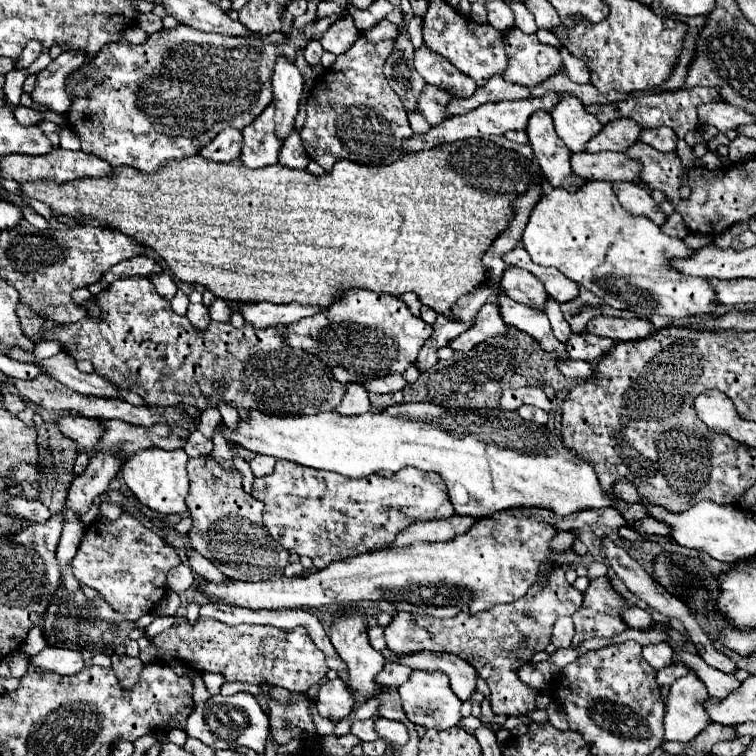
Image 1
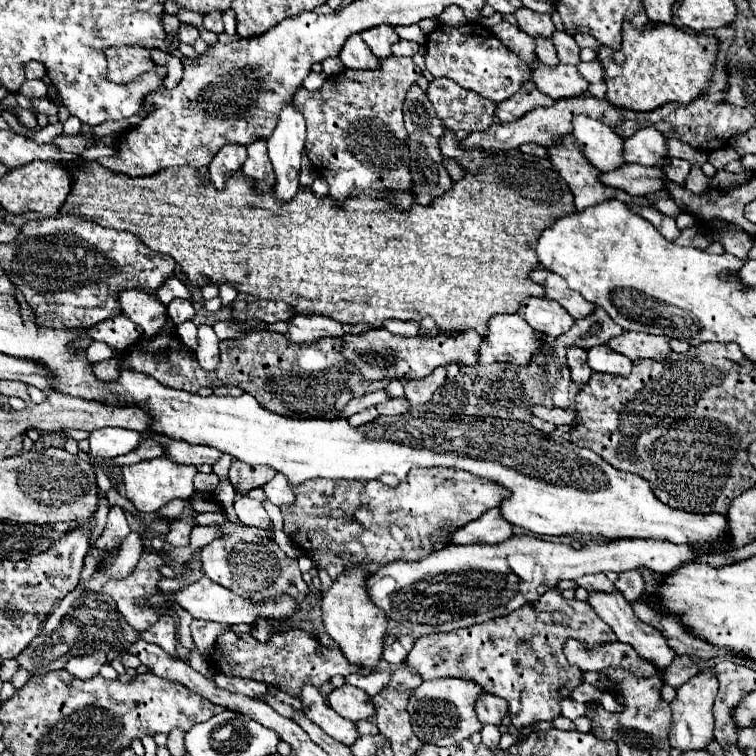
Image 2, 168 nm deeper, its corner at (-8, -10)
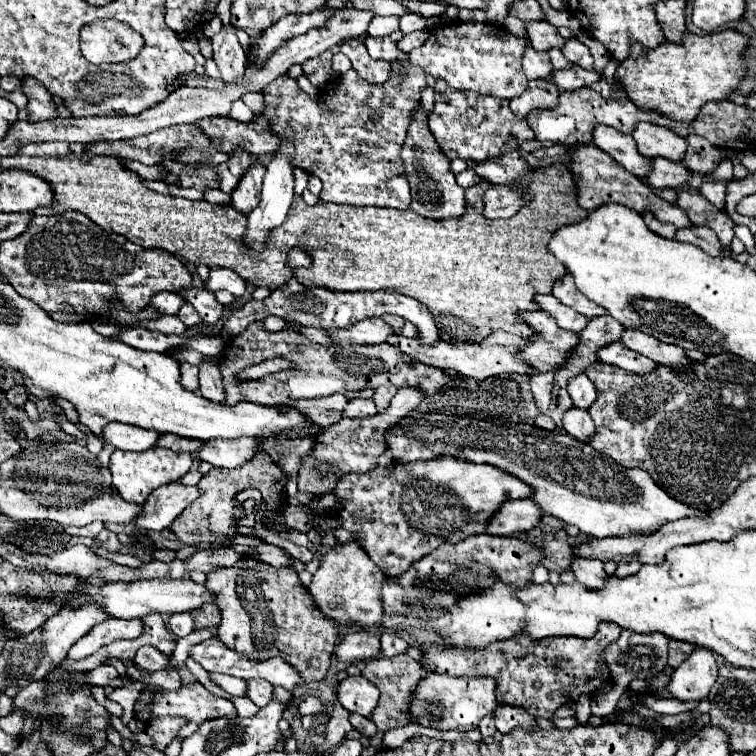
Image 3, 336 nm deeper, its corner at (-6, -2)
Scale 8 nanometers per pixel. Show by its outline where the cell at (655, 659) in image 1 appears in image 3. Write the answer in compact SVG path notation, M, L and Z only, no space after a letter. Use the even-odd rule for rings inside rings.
M572 555L570 569L576 575L576 579L590 589L600 589L608 577L604 571L604 563L600 559L592 559L592 557Z

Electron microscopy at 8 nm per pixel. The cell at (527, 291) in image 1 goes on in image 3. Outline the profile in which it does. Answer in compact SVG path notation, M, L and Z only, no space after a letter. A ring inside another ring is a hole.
M536 295L536 303L542 311L548 311L562 329L580 333L588 325L588 317L580 315L578 311L572 311L570 307L562 305L554 295Z

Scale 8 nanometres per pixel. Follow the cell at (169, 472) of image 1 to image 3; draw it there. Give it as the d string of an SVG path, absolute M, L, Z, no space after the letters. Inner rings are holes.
M116 449L110 457L112 485L126 501L134 501L134 503L144 503L150 491L154 491L156 487L182 479L190 471L190 467L192 467L190 453L174 453L170 449L148 449L144 453L130 453L130 451L126 453Z

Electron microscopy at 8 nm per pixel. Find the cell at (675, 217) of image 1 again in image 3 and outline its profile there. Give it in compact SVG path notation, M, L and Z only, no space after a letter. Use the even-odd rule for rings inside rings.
M688 227L688 229L678 229L676 233L678 241L686 241L692 243L696 247L700 247L704 253L708 255L716 255L716 257L730 257L730 249L724 247L716 233L710 227Z

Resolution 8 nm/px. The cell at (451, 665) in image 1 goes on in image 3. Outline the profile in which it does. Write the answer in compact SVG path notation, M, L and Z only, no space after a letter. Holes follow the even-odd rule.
M500 705L494 711L494 719L496 719L496 727L500 733L512 733L514 729L524 729L524 731L532 731L536 727L536 719L520 709L520 707L510 707L510 705Z

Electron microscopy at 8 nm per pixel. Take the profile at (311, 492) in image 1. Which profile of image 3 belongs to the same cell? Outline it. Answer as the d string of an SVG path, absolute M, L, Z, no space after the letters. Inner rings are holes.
M438 457L432 461L416 461L416 463L392 463L390 467L380 467L368 471L364 475L344 475L336 485L336 495L342 503L348 503L348 531L336 529L336 539L340 543L356 539L372 561L384 571L386 577L398 577L404 573L414 561L422 559L430 551L434 551L442 543L458 543L468 539L470 535L486 533L486 525L498 507L506 501L526 499L532 495L532 487L524 485L524 481L500 471L500 467L478 465L470 461L460 461L452 457Z

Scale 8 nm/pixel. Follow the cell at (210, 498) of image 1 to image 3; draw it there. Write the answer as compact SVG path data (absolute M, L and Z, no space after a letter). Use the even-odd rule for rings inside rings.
M240 559L238 565L232 569L220 569L220 571L208 573L206 585L208 585L208 591L216 595L216 605L222 615L222 621L218 627L218 639L228 649L242 653L252 661L282 657L300 673L304 681L324 679L338 641L338 625L320 613L308 589L300 585L294 569L276 569L272 565L260 563L254 559Z

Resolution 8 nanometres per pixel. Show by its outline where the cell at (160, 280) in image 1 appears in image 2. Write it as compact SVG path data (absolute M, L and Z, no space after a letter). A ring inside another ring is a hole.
M172 299L168 303L168 315L172 317L172 321L176 325L180 325L180 323L194 317L194 307L192 307L192 303L188 299Z

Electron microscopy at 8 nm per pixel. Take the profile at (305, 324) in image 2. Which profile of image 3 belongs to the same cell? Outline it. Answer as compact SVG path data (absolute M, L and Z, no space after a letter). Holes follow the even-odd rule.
M378 317L364 319L350 329L338 329L332 333L334 343L338 345L378 345L386 343L388 335L392 335L392 327Z

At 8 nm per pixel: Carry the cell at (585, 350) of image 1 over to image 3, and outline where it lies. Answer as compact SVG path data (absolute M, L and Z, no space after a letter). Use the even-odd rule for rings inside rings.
M620 341L602 347L598 351L598 357L600 357L602 363L616 365L616 367L620 367L624 371L630 371L630 373L644 375L644 373L650 373L652 369L656 369L656 363L652 363L652 359L648 359L644 355L636 355L634 351L624 347Z

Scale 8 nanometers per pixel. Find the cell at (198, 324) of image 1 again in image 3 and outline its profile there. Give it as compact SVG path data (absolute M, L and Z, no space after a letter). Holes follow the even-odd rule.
M210 363L200 365L200 395L214 403L226 401L226 393L222 387L222 375L216 365L210 365Z

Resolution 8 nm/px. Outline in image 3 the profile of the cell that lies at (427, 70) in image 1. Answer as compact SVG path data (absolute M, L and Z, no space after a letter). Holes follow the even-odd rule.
M436 81L434 93L436 105L428 119L428 127L434 133L444 155L450 159L496 159L498 155L520 149L522 141L534 139L534 133L526 119L518 119L510 111L508 99L494 99L490 95L472 91L456 91L444 81Z

